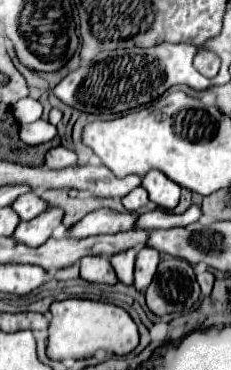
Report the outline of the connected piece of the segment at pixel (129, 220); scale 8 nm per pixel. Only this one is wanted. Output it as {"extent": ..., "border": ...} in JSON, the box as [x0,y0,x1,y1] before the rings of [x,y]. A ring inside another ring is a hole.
{"extent":[70,209,138,239],"border":[[[98,209],[88,213],[82,221],[78,221],[70,229],[70,237],[82,239],[90,235],[106,235],[106,233],[122,233],[136,229],[136,217],[138,213],[118,213],[112,209]]]}

